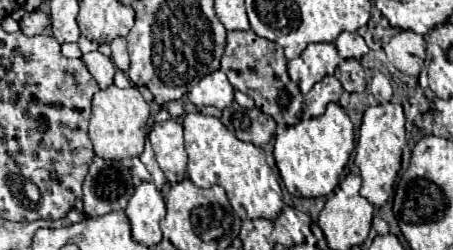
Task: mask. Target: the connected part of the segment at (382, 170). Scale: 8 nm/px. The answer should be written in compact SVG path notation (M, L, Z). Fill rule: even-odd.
M396 102L378 104L378 106L372 106L364 112L358 146L355 147L354 164L360 168L360 176L362 176L360 194L372 206L382 206L392 194L394 180L396 180L398 170L400 170L404 146L407 145L404 120L406 118L402 112L402 104L396 104Z

